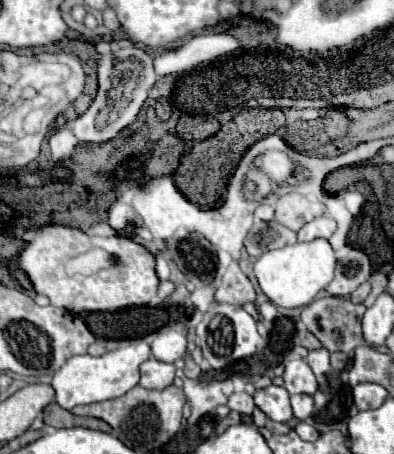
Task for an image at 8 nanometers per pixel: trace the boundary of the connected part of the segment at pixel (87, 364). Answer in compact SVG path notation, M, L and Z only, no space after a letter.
M138 343L130 345L124 349L114 349L108 351L100 357L92 355L74 355L66 361L62 369L56 371L52 379L52 387L56 391L56 403L64 409L72 409L76 405L88 405L96 401L106 401L106 399L116 399L130 391L132 387L138 385L140 381L140 365L150 359L152 351L148 343Z

